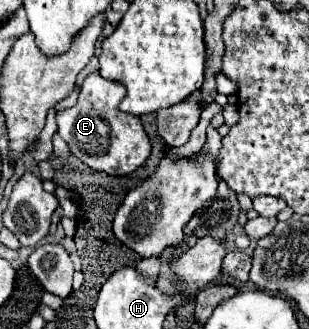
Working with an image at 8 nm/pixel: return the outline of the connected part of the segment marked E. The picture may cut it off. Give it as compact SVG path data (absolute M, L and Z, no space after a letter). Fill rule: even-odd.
M92 72L82 82L82 90L76 106L60 110L56 114L58 134L70 146L70 152L88 164L92 170L106 172L112 176L124 176L134 172L150 156L150 140L144 132L140 118L134 114L124 114L118 106L124 98L124 86L120 82L108 82L100 72ZM108 124L108 138L106 138Z

